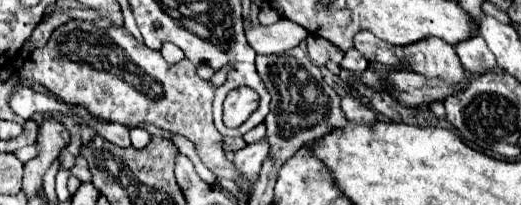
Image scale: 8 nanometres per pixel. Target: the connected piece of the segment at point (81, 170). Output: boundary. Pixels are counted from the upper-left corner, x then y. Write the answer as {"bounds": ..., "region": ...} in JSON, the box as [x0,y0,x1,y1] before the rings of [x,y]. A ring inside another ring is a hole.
{"bounds":[71,157,91,181],"region":[[[77,157],[77,159],[75,159],[75,165],[73,165],[71,173],[73,173],[79,181],[91,181],[91,173],[87,171],[87,163],[85,163],[83,157]]]}

